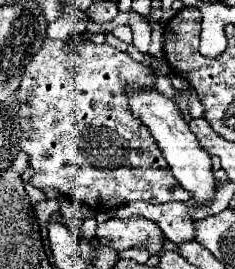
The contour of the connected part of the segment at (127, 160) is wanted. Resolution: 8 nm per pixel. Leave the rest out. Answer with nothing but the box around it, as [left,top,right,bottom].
[16,40,192,212]

